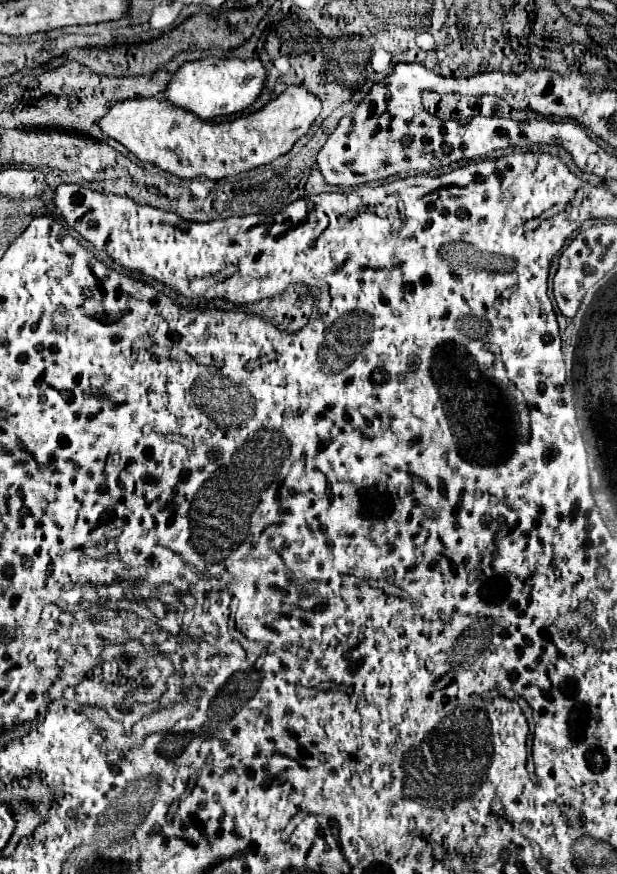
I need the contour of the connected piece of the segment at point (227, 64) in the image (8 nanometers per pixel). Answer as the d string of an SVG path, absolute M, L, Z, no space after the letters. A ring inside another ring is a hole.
M206 57L200 61L188 61L172 75L168 85L164 87L162 101L194 113L202 121L212 121L220 115L232 115L236 111L250 107L262 91L264 75L266 71L258 59L244 61L236 57Z

